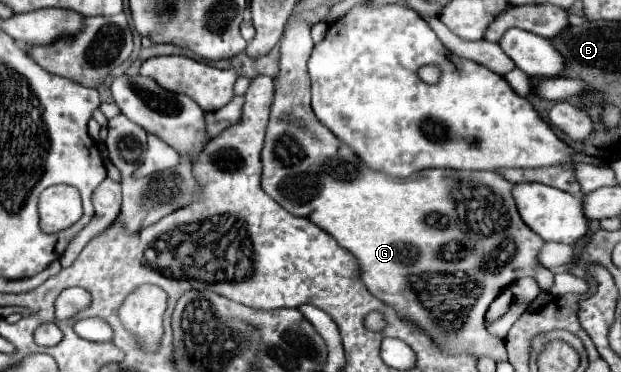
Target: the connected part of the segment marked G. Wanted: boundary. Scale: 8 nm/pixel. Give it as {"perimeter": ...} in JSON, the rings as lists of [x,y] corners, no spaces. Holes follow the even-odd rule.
{"perimeter":[[[302,19],[290,23],[280,41],[280,55],[284,55],[284,61],[280,61],[280,75],[274,79],[276,97],[262,151],[262,189],[286,211],[310,219],[356,255],[362,269],[360,277],[370,293],[390,305],[404,321],[422,329],[434,345],[448,353],[454,349],[468,349],[468,337],[472,333],[484,333],[484,313],[502,289],[518,277],[534,277],[534,269],[540,263],[548,269],[570,265],[576,259],[576,249],[562,243],[544,243],[544,239],[520,219],[512,197],[514,185],[500,173],[424,169],[424,173],[400,179],[366,167],[364,161],[322,125],[312,111],[311,80],[306,69],[312,47],[314,41],[308,23]],[[456,193],[460,193],[464,201],[464,227],[460,227],[460,197]]]}

